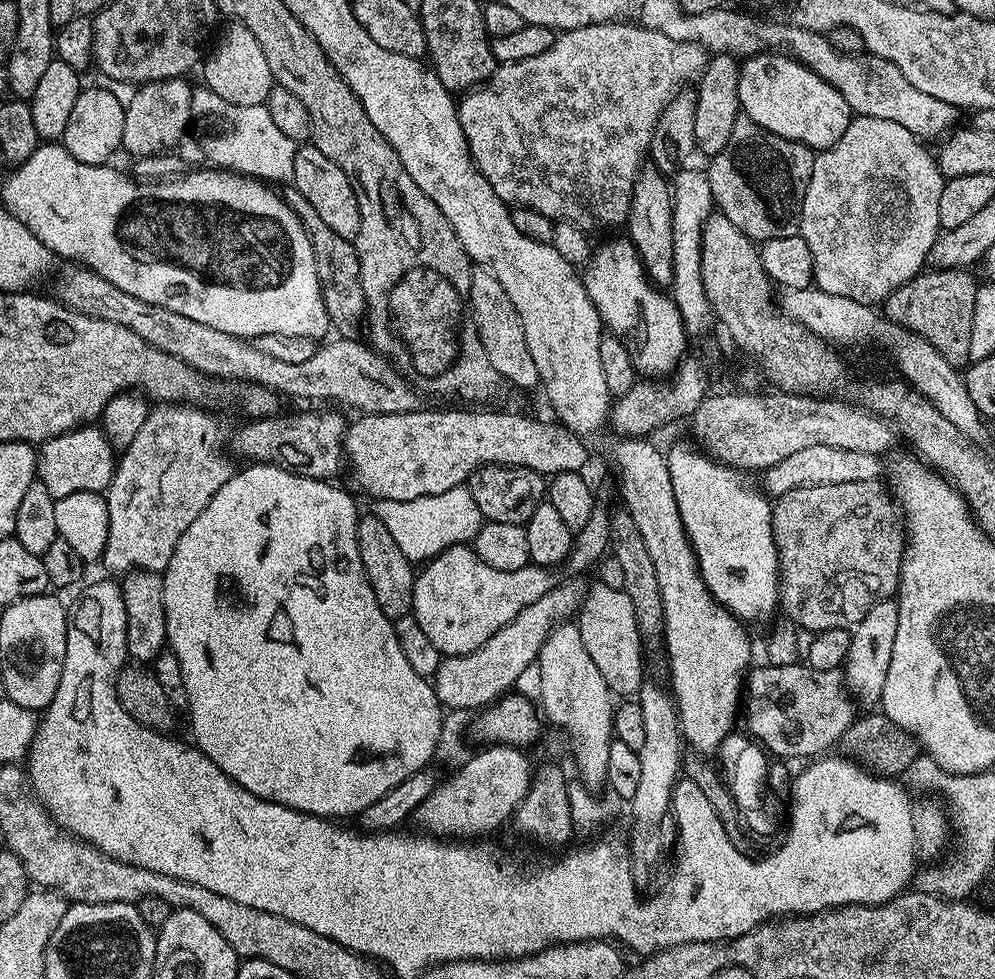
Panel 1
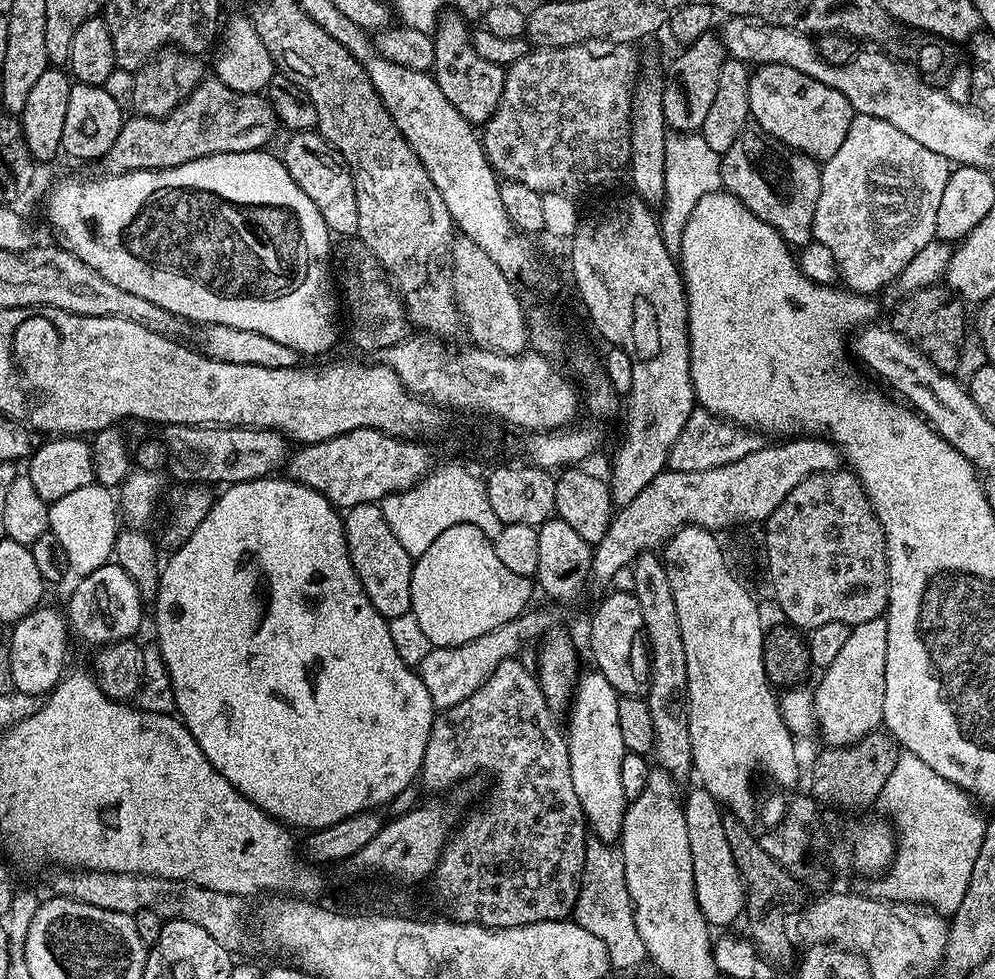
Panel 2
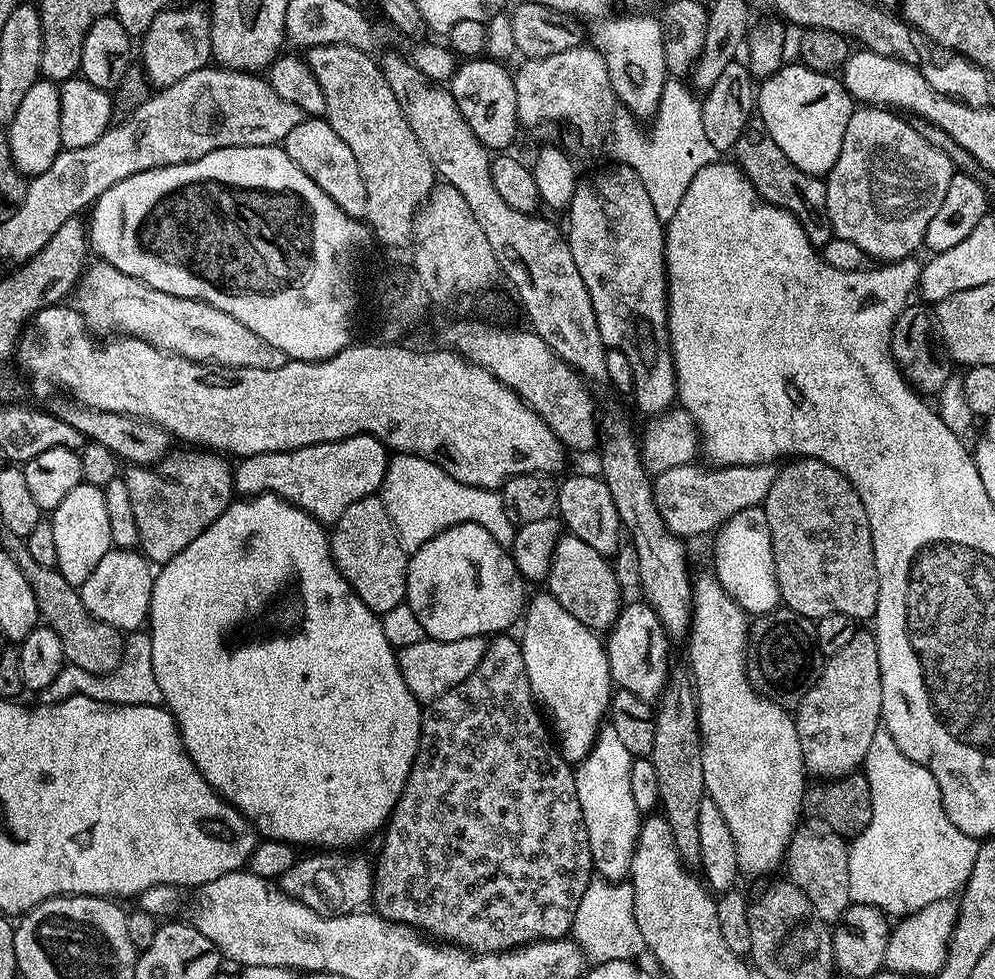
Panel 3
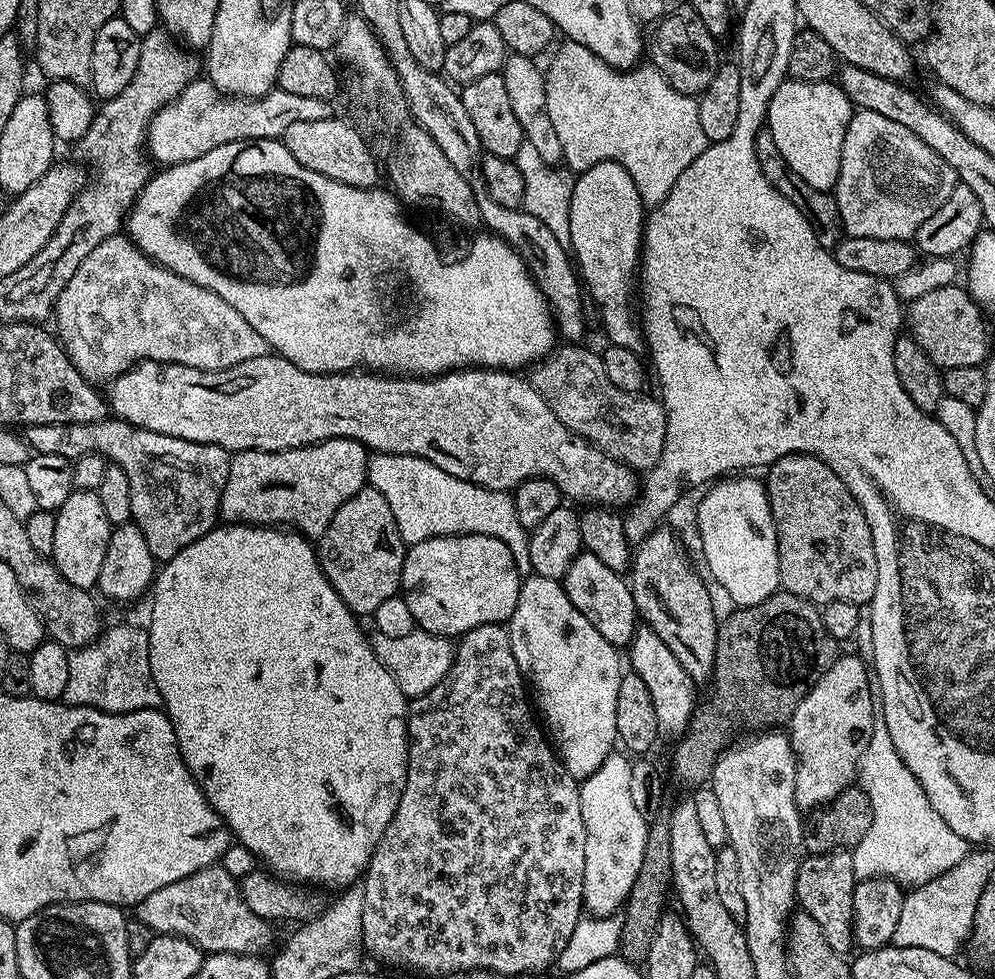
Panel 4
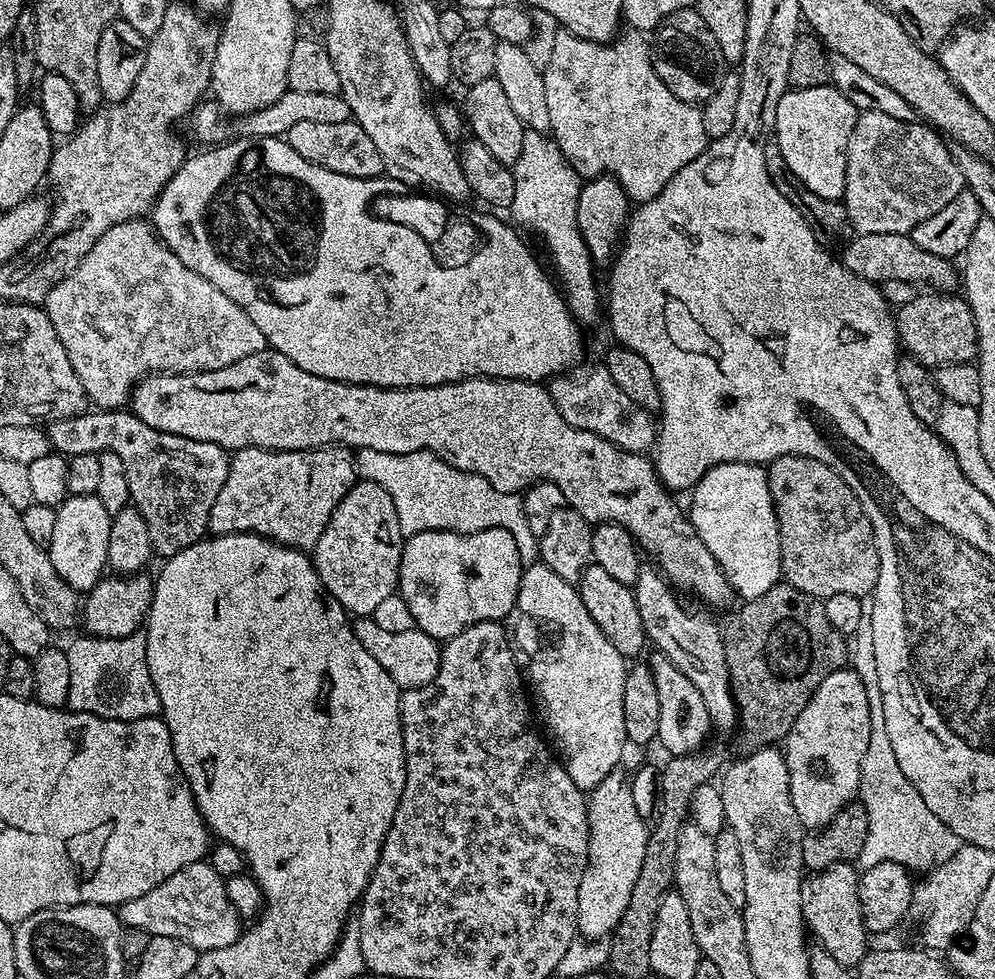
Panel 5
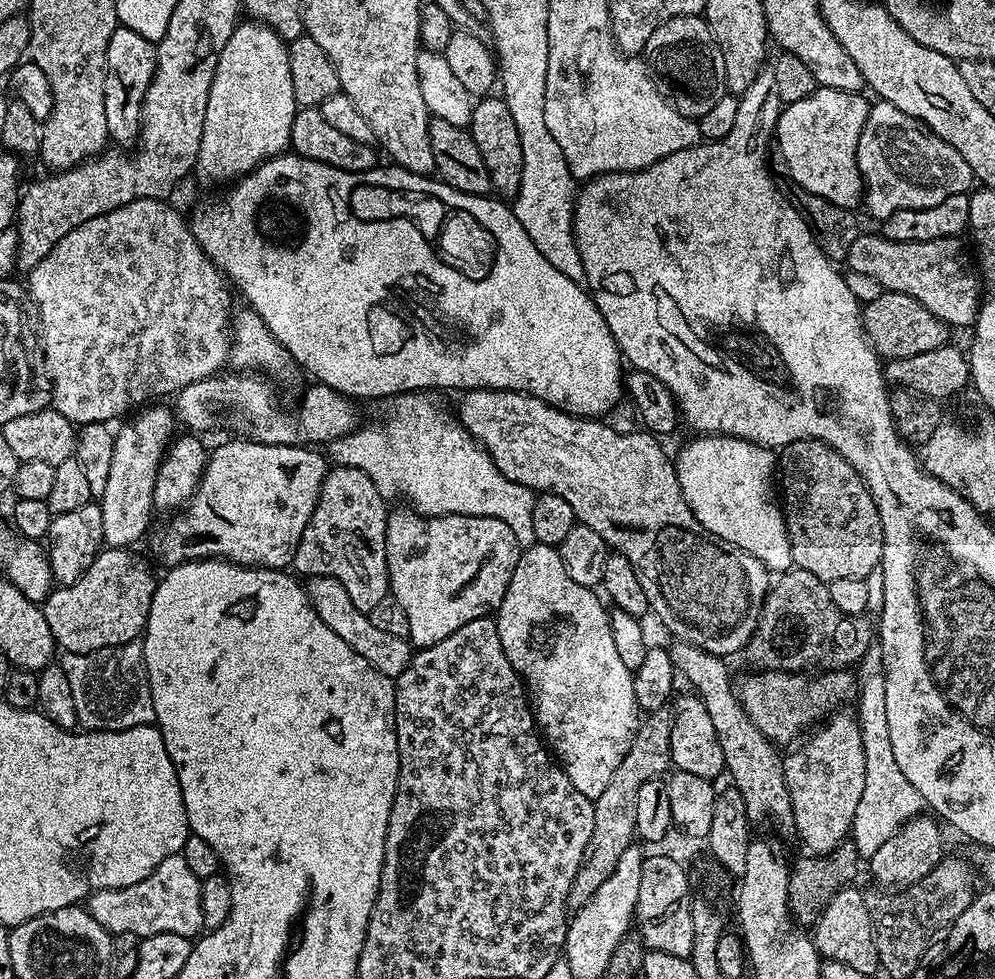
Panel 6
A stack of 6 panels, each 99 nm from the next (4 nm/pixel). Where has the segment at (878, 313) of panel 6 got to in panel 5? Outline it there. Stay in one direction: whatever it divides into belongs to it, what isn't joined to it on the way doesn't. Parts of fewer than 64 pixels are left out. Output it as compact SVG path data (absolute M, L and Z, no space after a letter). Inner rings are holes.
M946 294L913 295L910 302L899 305L894 312L895 335L899 347L909 357L925 366L967 364L977 359L976 319L968 308L967 299Z

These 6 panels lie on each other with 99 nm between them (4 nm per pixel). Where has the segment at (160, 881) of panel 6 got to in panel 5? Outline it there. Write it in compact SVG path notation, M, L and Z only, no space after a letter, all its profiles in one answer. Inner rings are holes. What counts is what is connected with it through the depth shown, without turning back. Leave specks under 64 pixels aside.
M204 860L182 866L146 894L119 905L118 915L125 928L146 930L149 936L178 938L198 950L226 946L242 930L241 917L228 901L225 881Z

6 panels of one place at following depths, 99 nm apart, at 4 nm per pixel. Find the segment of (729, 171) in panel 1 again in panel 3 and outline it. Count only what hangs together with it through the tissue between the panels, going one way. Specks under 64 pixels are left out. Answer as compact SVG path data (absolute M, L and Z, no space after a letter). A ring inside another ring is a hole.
M760 119L749 120L746 130L742 130L734 149L734 160L762 199L798 218L802 230L806 230L806 238L810 238L817 250L823 249L826 241L832 239L832 227L826 210L825 181L798 170L798 166L794 166L794 162L778 150L774 138L770 138L770 130L766 130Z

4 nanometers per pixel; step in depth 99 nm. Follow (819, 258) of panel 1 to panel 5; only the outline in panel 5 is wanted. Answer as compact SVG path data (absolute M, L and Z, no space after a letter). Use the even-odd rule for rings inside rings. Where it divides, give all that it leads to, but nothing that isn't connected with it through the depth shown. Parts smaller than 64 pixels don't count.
M860 112L848 147L846 190L842 201L844 209L848 211L849 225L857 233L908 234L918 222L930 218L930 214L938 214L946 202L966 188L962 170L947 146L931 127L923 123L890 118L890 114L881 112ZM880 140L886 142L892 158L898 154L898 160L904 160L906 164L910 162L910 170L922 174L886 172L888 182L884 184L884 172L880 172Z

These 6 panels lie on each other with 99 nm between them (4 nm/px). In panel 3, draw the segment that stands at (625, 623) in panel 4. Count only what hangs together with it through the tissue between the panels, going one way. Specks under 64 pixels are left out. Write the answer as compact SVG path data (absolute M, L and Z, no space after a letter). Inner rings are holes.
M571 534L561 535L554 546L546 591L560 603L562 610L570 610L578 622L593 630L611 628L622 607L618 579L609 557L598 554L598 550L582 542L582 538Z

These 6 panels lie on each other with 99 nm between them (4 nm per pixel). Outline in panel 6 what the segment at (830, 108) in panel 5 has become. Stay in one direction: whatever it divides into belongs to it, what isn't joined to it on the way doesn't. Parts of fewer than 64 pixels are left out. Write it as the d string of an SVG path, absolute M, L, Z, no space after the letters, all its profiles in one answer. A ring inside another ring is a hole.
M817 87L814 94L810 94L806 98L802 98L802 102L794 102L793 104L783 105L780 117L776 123L776 130L774 133L775 143L780 143L780 156L784 159L784 164L788 167L787 175L798 186L802 186L806 190L810 190L810 194L818 194L818 198L826 198L830 202L834 202L834 206L842 206L843 208L850 208L853 210L859 209L862 204L862 197L864 195L864 179L860 174L860 167L856 161L856 151L858 150L858 142L862 130L866 126L866 118L868 117L868 110L870 107L869 101L864 101L865 97L856 92L843 92L842 90L834 90L833 88Z

